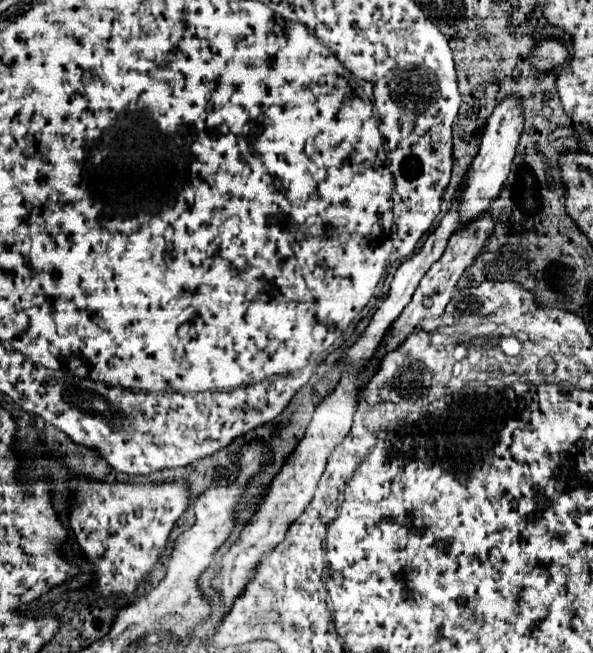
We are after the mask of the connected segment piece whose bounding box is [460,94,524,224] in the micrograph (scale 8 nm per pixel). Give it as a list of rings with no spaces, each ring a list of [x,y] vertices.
[[[508,94],[498,102],[492,116],[488,118],[488,122],[484,126],[480,150],[478,150],[478,154],[476,154],[476,158],[474,158],[466,178],[464,178],[466,186],[464,186],[464,192],[460,196],[460,224],[468,222],[468,220],[474,220],[482,212],[486,212],[488,206],[490,206],[490,200],[498,196],[504,180],[508,178],[512,158],[514,158],[514,152],[516,152],[516,144],[520,140],[522,130],[524,130],[522,96]]]

